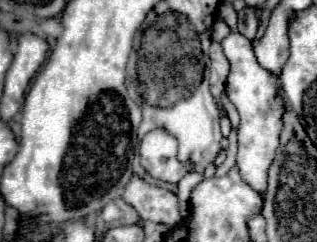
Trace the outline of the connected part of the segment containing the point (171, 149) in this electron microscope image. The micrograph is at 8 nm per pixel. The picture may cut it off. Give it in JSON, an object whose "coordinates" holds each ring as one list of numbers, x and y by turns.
{"coordinates":[[152,130,140,142,140,162,144,170,160,180,160,172,188,172,190,164,182,164,176,160,178,142,170,138,164,130]]}

